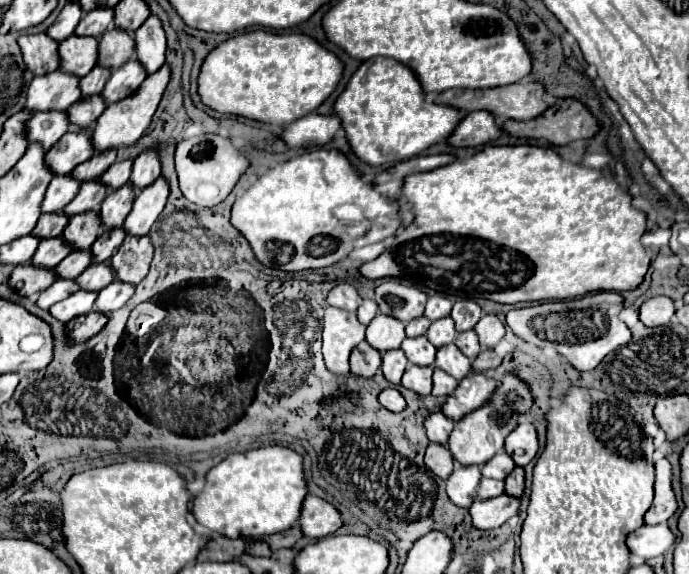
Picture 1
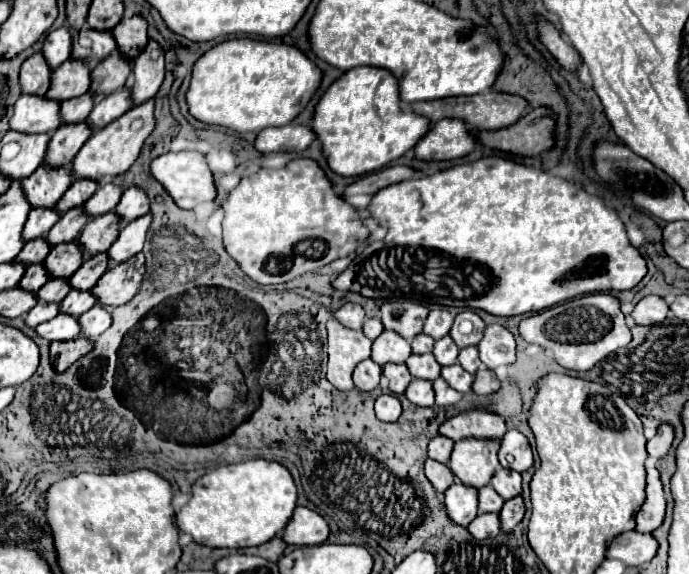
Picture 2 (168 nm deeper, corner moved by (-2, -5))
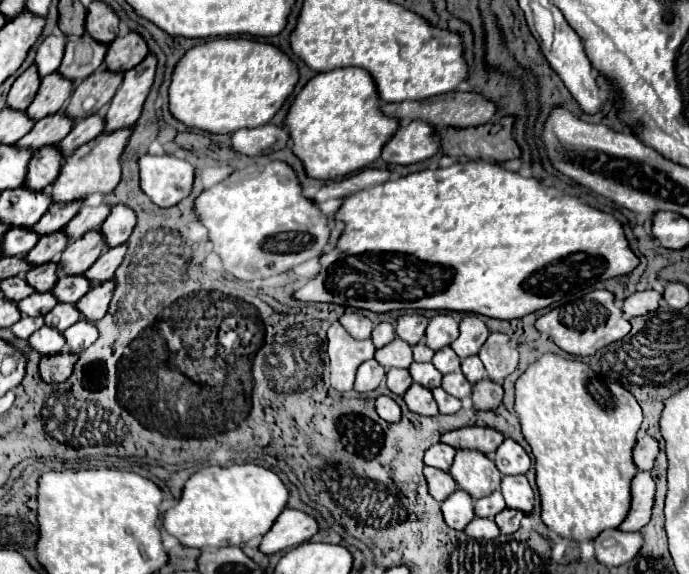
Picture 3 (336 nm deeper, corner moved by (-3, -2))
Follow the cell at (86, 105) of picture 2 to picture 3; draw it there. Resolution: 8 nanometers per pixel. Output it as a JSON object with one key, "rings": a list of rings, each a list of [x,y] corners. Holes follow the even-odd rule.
{"rings":[[[56,112],[52,116],[38,120],[38,124],[32,126],[32,132],[28,132],[28,136],[22,136],[14,146],[16,148],[32,148],[34,152],[44,146],[54,146],[72,130],[72,126],[74,126],[72,118]]]}

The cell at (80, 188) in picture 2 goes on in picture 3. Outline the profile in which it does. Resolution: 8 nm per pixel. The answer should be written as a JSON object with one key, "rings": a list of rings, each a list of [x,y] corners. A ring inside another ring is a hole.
{"rings":[[[72,202],[72,204],[52,204],[52,208],[48,208],[48,212],[30,228],[32,232],[36,232],[38,236],[44,234],[54,234],[60,232],[78,212],[78,208],[82,206],[82,202]]]}

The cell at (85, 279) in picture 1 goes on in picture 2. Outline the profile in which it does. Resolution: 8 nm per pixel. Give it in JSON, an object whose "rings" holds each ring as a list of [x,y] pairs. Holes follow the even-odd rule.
{"rings":[[[71,291],[63,301],[61,301],[61,311],[63,313],[73,313],[73,315],[83,315],[85,311],[89,311],[89,307],[93,307],[97,303],[95,295],[91,295],[91,291]]]}

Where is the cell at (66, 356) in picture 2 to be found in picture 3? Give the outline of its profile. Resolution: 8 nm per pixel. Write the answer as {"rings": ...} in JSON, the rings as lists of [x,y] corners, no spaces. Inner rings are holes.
{"rings":[[[56,354],[56,356],[44,356],[40,360],[40,378],[46,384],[58,384],[70,378],[74,362],[78,360],[76,354]]]}

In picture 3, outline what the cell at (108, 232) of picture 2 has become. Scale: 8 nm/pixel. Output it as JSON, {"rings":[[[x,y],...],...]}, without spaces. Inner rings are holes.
{"rings":[[[92,230],[84,238],[70,242],[58,260],[60,274],[64,274],[64,276],[84,274],[96,262],[96,258],[102,254],[104,248],[106,248],[106,244],[98,230]]]}

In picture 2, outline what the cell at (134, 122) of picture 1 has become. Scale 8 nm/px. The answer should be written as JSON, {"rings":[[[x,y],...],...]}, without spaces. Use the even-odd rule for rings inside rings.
{"rings":[[[147,99],[147,103],[141,103],[139,107],[131,107],[125,115],[121,115],[115,121],[111,121],[109,125],[97,129],[89,137],[89,141],[79,149],[79,153],[71,165],[73,175],[99,181],[103,175],[119,175],[119,173],[127,171],[139,157],[145,139],[151,135],[151,131],[155,127],[153,111],[155,111],[155,101]]]}

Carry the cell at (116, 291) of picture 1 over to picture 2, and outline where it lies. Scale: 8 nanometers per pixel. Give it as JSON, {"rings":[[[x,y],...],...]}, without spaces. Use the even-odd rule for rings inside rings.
{"rings":[[[97,303],[95,307],[91,307],[87,313],[79,317],[79,323],[81,323],[83,335],[89,339],[95,339],[107,327],[111,327],[111,311],[105,309],[101,303]]]}

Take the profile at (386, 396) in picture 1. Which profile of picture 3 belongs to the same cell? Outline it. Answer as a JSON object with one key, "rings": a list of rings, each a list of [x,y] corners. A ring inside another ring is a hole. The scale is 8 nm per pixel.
{"rings":[[[378,396],[376,398],[376,412],[386,422],[398,422],[400,420],[400,406],[390,396]]]}

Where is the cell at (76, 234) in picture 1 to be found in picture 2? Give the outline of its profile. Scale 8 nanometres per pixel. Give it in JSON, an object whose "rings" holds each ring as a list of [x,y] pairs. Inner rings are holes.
{"rings":[[[79,241],[71,243],[61,243],[55,245],[45,259],[45,267],[51,273],[51,277],[71,277],[77,267],[83,265],[87,255],[83,255],[83,247],[79,247]]]}

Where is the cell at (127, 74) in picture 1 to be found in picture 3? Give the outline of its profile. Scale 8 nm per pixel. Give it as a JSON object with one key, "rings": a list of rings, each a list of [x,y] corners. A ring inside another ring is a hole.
{"rings":[[[100,114],[88,116],[84,120],[80,120],[78,124],[74,124],[70,134],[64,140],[60,140],[60,144],[56,144],[56,148],[62,152],[62,156],[70,156],[76,148],[80,148],[82,144],[86,144],[92,138],[96,138],[98,134],[102,134],[102,130],[104,130],[104,116],[100,116]]]}

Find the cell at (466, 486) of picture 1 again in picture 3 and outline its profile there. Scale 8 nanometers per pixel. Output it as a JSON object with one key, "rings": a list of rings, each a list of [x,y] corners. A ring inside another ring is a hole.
{"rings":[[[456,490],[442,502],[442,514],[450,528],[464,530],[474,518],[474,500],[466,492]]]}

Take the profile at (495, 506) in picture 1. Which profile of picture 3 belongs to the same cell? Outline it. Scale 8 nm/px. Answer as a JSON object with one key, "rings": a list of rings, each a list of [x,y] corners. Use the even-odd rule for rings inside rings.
{"rings":[[[474,518],[474,520],[468,524],[468,528],[464,530],[464,534],[470,536],[470,538],[476,538],[476,540],[480,540],[480,536],[482,536],[484,540],[492,540],[492,538],[496,538],[496,536],[500,534],[500,530],[498,530],[498,526],[496,526],[494,520]]]}

